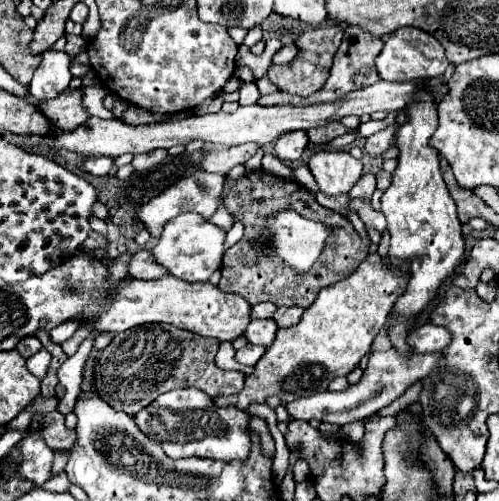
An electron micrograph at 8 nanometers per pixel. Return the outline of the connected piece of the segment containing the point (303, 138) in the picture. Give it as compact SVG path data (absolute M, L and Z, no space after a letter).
M288 131L278 137L276 141L276 155L282 161L296 161L304 153L308 145L308 133L306 131Z

